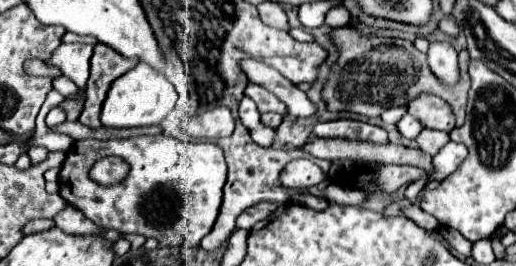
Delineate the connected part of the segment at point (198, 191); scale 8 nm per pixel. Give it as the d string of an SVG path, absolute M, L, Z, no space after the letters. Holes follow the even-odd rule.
M139 136L139 138L127 138L127 140L79 140L67 150L67 158L59 172L59 194L65 198L67 204L81 210L89 220L103 228L115 228L121 234L141 234L145 238L155 238L161 248L171 246L185 246L195 248L199 246L201 238L209 234L213 228L213 222L217 218L223 186L227 178L227 164L225 154L217 144L211 142L195 142L187 144L173 136ZM107 154L117 154L125 162L129 162L131 170L129 176L117 184L117 186L99 186L93 180L89 180L89 168L95 160Z

